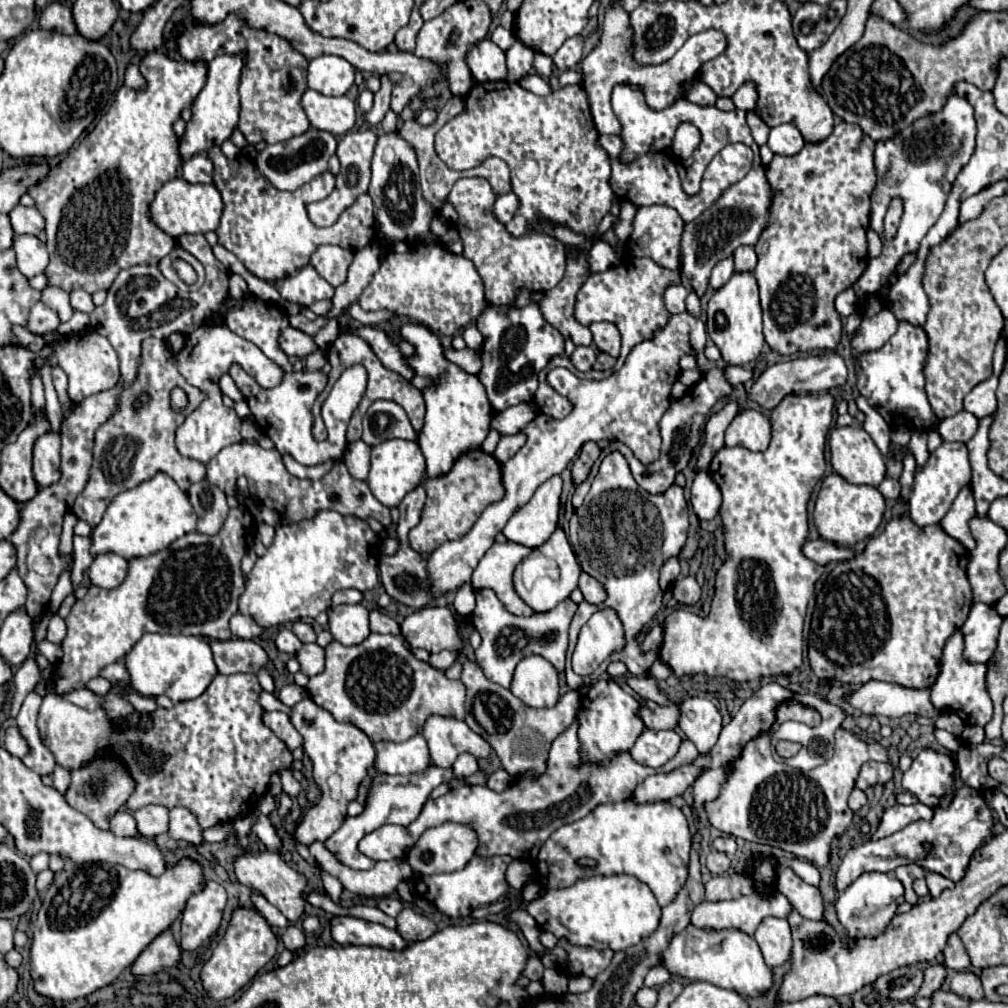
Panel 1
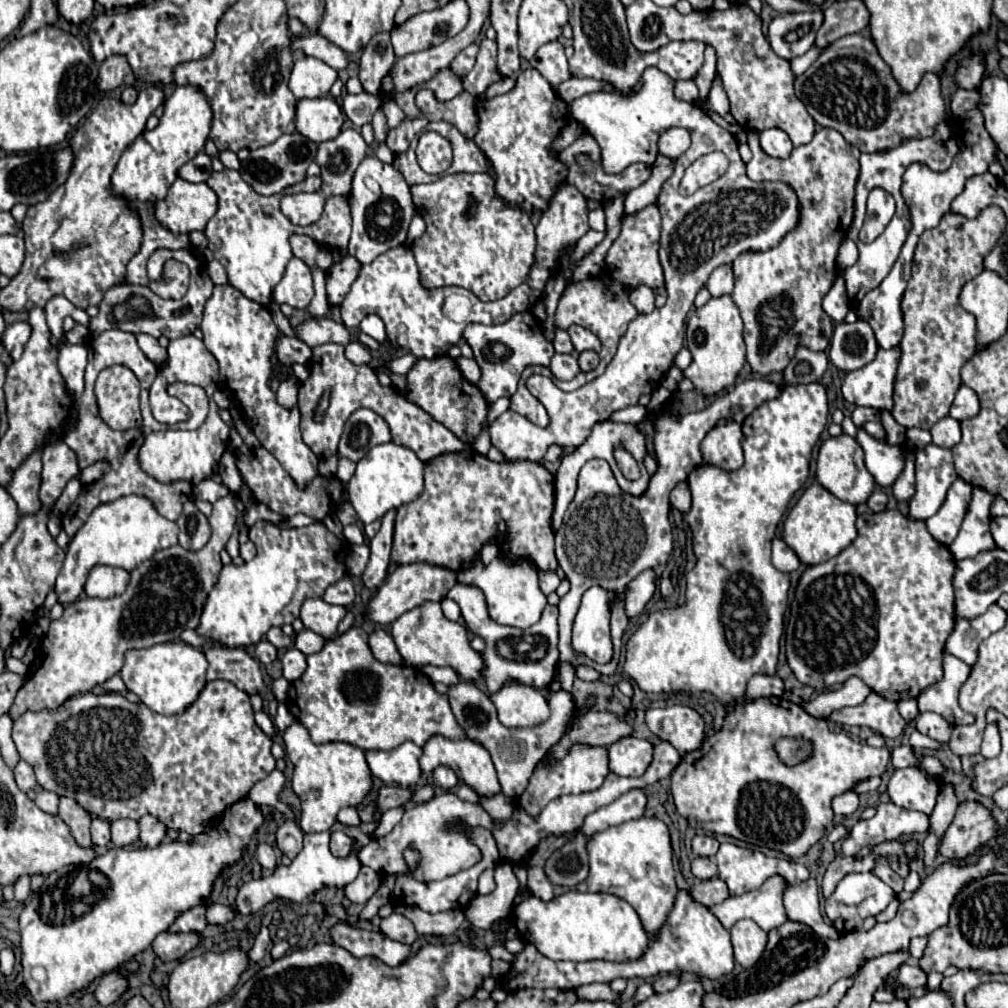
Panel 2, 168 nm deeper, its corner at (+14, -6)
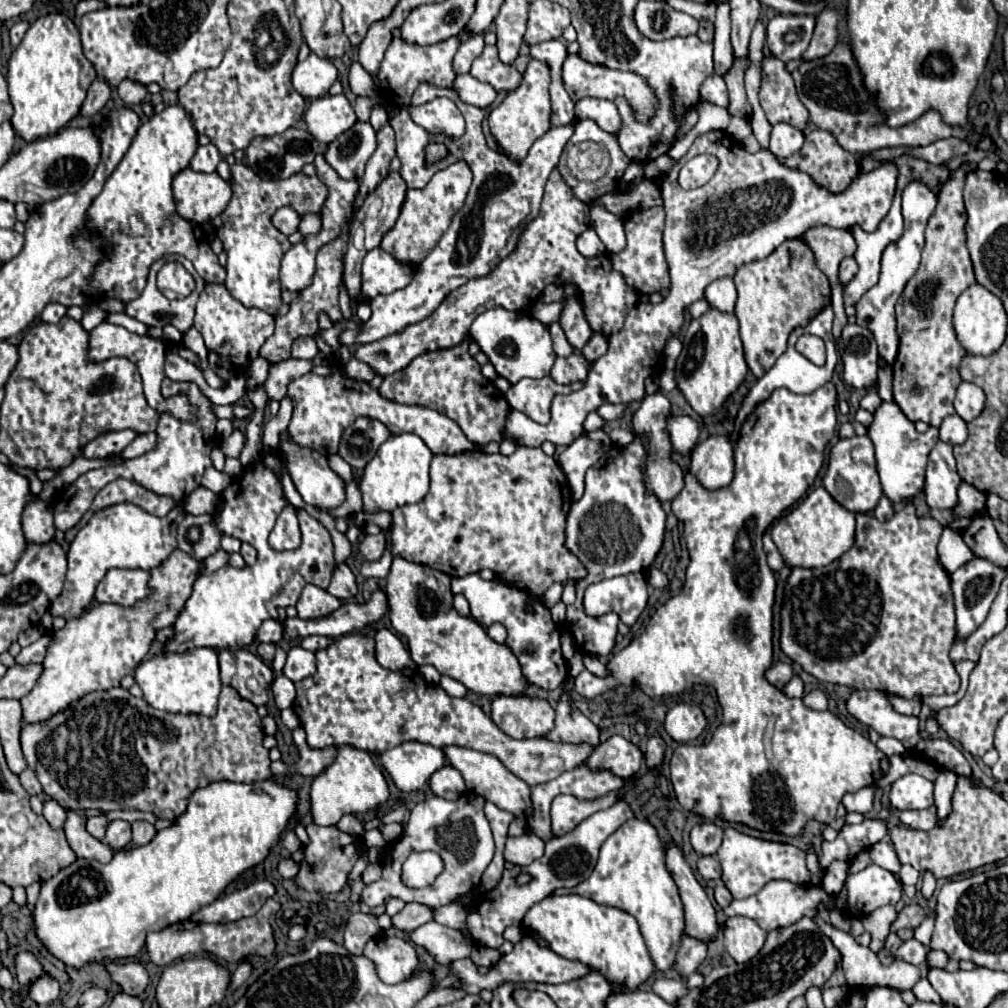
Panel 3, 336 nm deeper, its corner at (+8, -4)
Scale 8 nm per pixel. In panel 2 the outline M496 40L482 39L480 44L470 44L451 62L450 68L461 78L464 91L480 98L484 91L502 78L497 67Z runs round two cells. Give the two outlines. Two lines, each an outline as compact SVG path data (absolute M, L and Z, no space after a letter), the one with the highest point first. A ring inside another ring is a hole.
M482 39L478 44L479 51L477 53L476 63L473 69L461 78L464 91L480 98L484 91L502 78L498 71L497 59L498 48L496 40Z
M476 43L470 44L465 49L462 49L451 62L450 68L452 71L460 78L465 77L473 69L473 66L475 66L478 51L479 47Z

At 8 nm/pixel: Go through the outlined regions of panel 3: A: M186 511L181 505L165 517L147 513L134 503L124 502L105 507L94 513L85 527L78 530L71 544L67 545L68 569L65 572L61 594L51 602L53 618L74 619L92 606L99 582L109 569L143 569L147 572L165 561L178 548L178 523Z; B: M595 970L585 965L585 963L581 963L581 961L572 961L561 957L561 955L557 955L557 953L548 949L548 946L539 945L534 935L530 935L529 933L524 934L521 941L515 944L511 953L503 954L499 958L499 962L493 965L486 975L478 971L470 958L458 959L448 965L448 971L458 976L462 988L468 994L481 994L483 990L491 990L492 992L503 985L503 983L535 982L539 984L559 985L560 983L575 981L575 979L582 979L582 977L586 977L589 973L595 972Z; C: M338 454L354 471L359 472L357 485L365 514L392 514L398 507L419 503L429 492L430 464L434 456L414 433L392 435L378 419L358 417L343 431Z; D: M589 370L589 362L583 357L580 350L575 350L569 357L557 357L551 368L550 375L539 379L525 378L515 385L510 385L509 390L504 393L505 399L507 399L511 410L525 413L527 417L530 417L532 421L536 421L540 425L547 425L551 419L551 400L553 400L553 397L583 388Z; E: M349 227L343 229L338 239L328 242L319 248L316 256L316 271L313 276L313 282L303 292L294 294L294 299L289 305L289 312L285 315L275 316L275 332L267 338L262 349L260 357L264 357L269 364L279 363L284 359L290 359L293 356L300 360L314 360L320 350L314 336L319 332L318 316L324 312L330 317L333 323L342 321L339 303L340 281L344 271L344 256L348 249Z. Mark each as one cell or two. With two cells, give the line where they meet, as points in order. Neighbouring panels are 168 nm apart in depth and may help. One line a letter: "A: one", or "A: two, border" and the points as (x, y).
A: one
B: one
C: two, border (391, 433), (363, 468), (358, 471)
D: two, border (549, 375), (557, 382), (563, 384), (568, 384), (578, 379), (585, 380)
E: two, border (313, 336), (299, 336), (291, 344), (290, 352), (292, 355)

